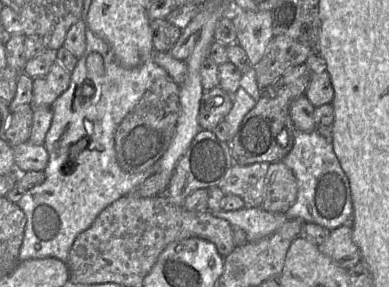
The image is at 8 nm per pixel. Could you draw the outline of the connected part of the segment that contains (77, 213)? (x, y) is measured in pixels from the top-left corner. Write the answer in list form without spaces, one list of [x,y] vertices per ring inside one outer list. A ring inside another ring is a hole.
[[[88,27],[85,31],[85,52],[77,61],[71,72],[69,87],[56,99],[52,105],[53,118],[46,135],[44,147],[49,154],[48,164],[44,170],[45,181],[26,191],[17,203],[26,217],[24,239],[19,253],[19,262],[30,259],[57,258],[67,265],[69,251],[76,237],[95,221],[97,216],[111,203],[129,194],[147,178],[159,172],[158,161],[140,173],[128,173],[118,164],[114,147],[114,134],[124,117],[137,105],[145,91],[152,83],[167,77],[165,69],[158,66],[153,59],[147,60],[135,68],[124,68],[116,60],[108,44],[96,36]],[[92,53],[99,53],[104,63],[104,73],[95,78],[92,83],[94,94],[90,98],[83,98],[82,85],[90,81],[87,77],[87,58]]]

